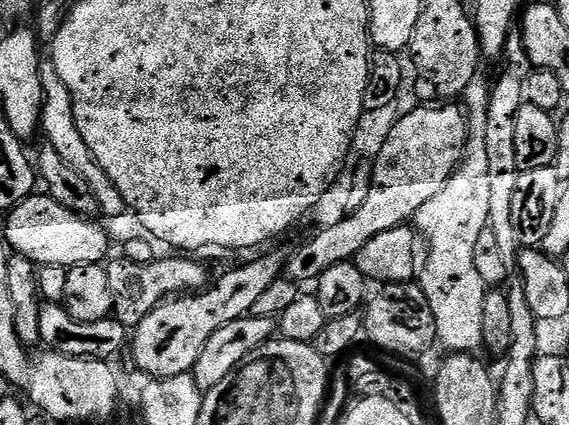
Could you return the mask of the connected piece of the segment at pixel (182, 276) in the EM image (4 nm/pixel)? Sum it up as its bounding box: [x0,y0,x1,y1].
[106,254,210,330]

